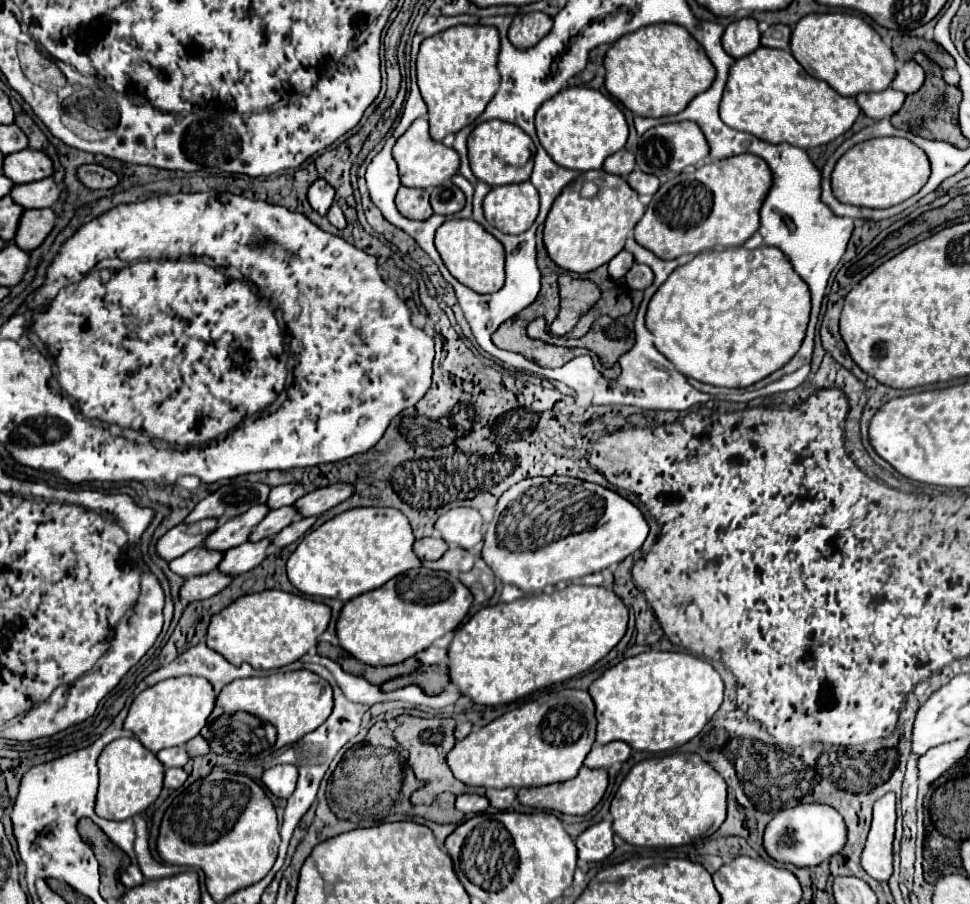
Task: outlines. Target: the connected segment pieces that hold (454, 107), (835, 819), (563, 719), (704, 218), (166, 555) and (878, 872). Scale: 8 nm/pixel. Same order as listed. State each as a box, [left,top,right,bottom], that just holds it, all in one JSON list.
[[417,25,501,141],[763,805,847,867],[447,689,595,787],[635,153,773,259],[155,519,217,561],[861,793,895,883]]

